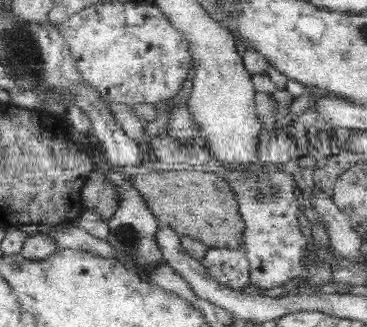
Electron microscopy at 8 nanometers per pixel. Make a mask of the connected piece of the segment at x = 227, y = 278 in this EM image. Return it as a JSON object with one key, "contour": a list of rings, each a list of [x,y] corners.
{"contour":[[[212,247],[201,259],[209,274],[224,286],[241,290],[249,286],[249,262],[243,247]]]}

